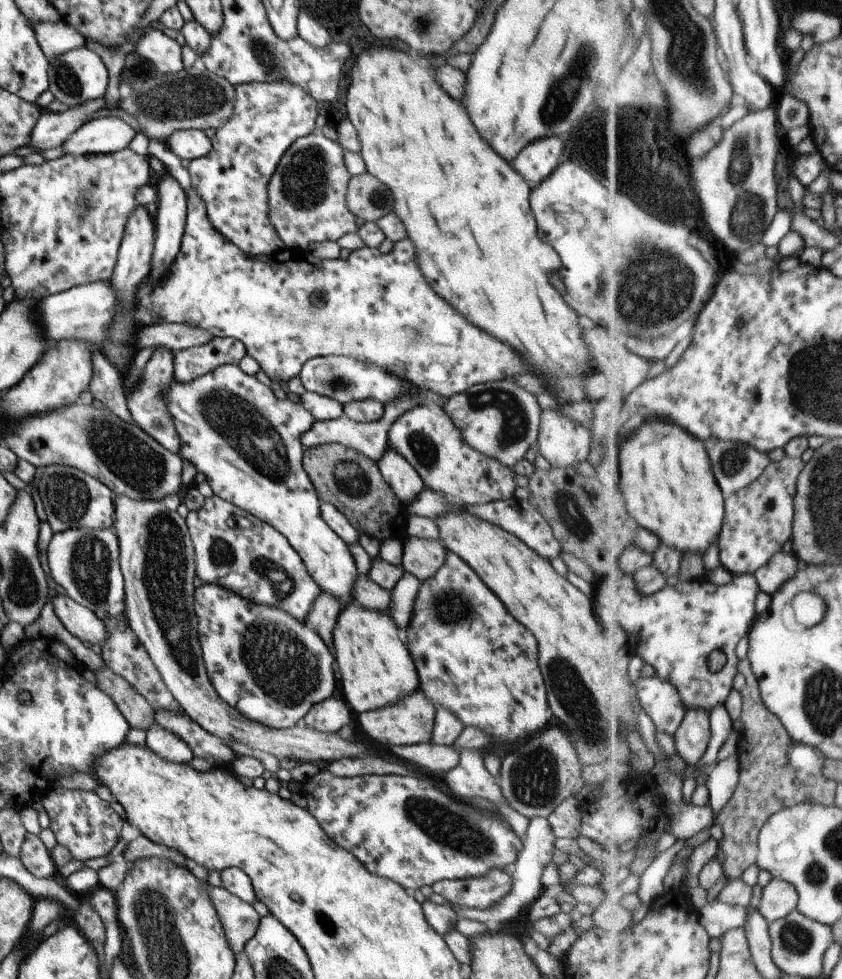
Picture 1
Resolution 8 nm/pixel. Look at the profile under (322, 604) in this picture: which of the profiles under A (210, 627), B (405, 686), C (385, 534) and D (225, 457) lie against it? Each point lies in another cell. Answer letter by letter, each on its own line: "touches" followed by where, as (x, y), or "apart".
A: touches (317, 634)
B: touches (332, 628)
C: apart
D: touches (331, 596)

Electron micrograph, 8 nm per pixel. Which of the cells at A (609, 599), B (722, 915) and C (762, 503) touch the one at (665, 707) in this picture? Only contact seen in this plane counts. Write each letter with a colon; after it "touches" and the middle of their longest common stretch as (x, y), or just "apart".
A: touches (675, 686)
B: apart
C: apart

